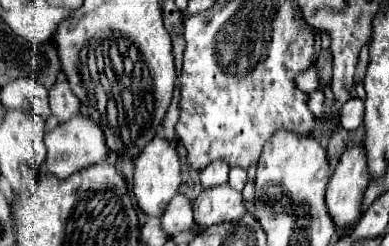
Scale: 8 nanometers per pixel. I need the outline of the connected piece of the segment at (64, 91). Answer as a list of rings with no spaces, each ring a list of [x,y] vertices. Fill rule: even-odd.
[[[66,79],[56,81],[56,85],[50,89],[50,109],[52,115],[62,123],[70,117],[74,117],[80,109],[80,103],[76,99],[76,95],[72,93],[70,85],[66,83]]]

